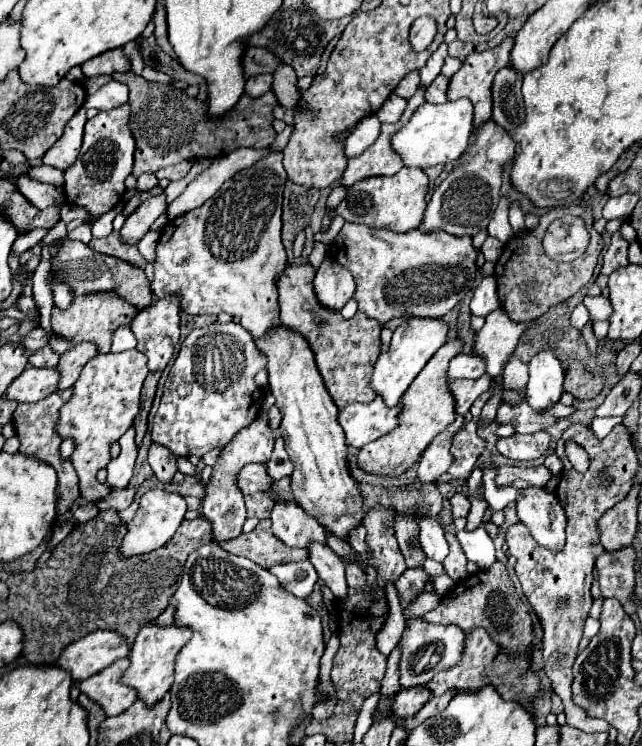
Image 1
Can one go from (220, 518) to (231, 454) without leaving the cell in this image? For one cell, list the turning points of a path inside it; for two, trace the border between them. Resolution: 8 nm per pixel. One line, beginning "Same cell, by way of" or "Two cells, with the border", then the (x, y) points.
Same cell, by way of (224, 503)

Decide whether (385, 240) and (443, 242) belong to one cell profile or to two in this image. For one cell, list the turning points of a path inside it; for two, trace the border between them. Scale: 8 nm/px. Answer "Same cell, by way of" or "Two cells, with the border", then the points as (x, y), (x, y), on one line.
Same cell, by way of (414, 242)

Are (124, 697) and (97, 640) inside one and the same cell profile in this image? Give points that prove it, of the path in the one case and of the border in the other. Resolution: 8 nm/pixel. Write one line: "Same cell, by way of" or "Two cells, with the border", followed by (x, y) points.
Two cells, with the border (80, 681), (100, 673), (100, 671), (112, 665), (114, 661), (128, 656)

